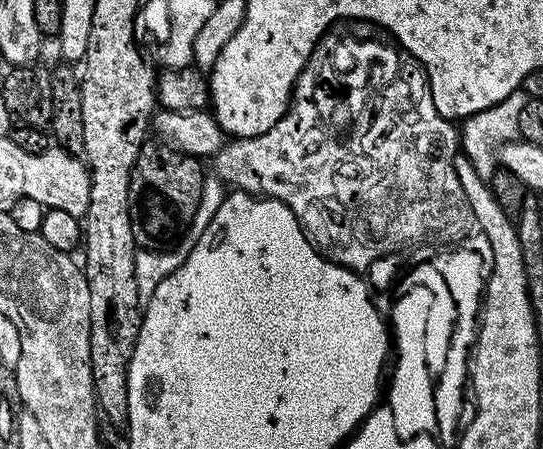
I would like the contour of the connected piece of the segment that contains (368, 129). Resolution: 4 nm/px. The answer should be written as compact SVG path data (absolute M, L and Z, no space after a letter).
M339 22L319 37L319 43L316 44L315 49L311 51L311 57L307 59L307 65L304 66L301 70L301 74L297 78L295 89L291 92L291 102L287 106L285 115L265 134L235 138L230 142L224 143L223 149L213 158L213 164L215 164L213 172L224 185L231 184L227 186L230 186L232 189L240 192L250 192L252 196L258 196L260 198L279 200L281 203L287 204L289 210L301 210L301 218L303 218L303 220L299 223L299 226L302 229L304 229L309 222L319 222L319 220L323 220L323 218L327 218L329 222L333 222L335 218L353 218L353 214L355 214L355 218L361 218L361 236L365 238L365 250L373 250L373 248L375 248L375 250L379 250L381 255L385 256L390 253L392 248L399 248L402 244L411 244L411 241L451 240L454 236L458 236L464 232L464 230L467 230L467 220L471 220L471 206L469 204L469 198L463 189L463 183L457 178L457 170L455 169L455 158L461 148L461 136L458 131L450 132L450 130L447 129L450 128L448 124L449 121L447 121L444 116L437 114L437 106L433 106L433 94L431 93L429 82L427 81L427 73L423 71L419 61L416 60L414 56L410 56L408 52L404 52L390 35L384 34L376 25L370 22Z

